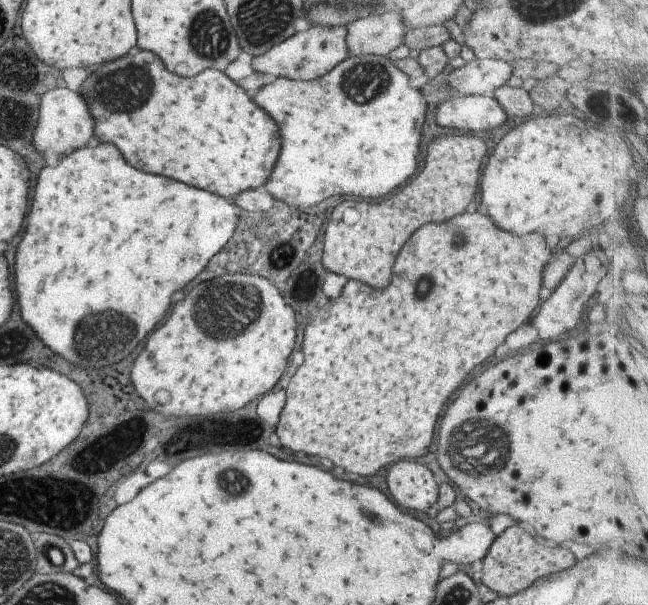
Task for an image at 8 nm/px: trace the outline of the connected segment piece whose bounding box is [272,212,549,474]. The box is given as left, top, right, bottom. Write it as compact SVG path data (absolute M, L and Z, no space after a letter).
M463 212L447 222L439 224L425 224L415 230L415 234L405 242L401 252L395 256L393 266L393 278L389 286L383 290L369 288L361 282L347 280L341 294L333 300L329 300L325 306L319 308L319 312L307 322L301 336L301 352L303 362L295 370L295 374L289 378L289 384L285 388L285 402L278 416L278 423L274 429L281 446L293 450L293 452L305 452L315 454L319 458L329 458L333 466L341 466L343 470L351 474L375 474L377 470L385 468L391 460L403 460L419 458L426 454L435 422L441 414L441 408L445 400L453 398L454 392L459 388L465 376L481 362L487 363L494 354L494 350L521 325L526 324L533 316L539 305L538 292L541 288L541 272L549 260L549 250L543 242L541 234L525 234L525 236L513 236L507 232L501 232L491 224L491 220L479 212Z

